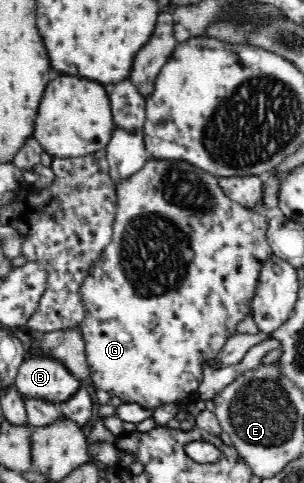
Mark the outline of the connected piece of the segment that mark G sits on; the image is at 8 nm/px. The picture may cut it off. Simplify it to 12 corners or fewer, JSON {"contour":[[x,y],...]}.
{"contour":[[150,157],[85,276],[90,382],[197,396],[268,219]]}

